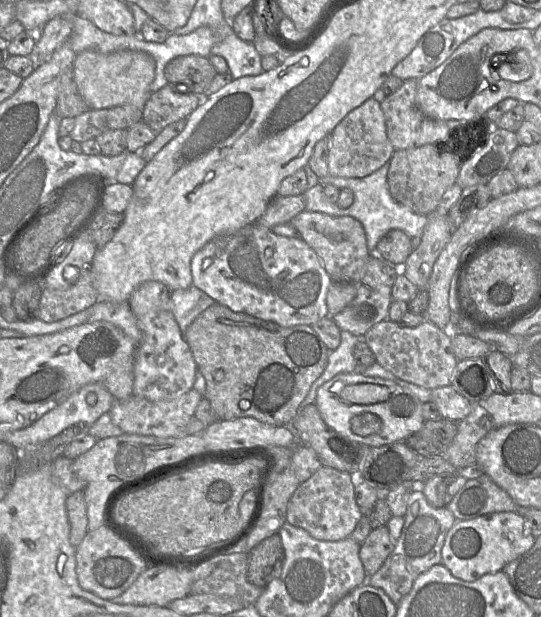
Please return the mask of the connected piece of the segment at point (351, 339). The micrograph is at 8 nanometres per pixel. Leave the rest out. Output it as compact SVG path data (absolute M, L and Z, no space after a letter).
M341 331L341 342L337 349L329 352L328 362L320 377L312 384L307 396L298 408L302 411L307 405L315 404L319 387L334 376L343 373L357 372L357 364L354 360L353 351L356 344L361 340L348 331Z

